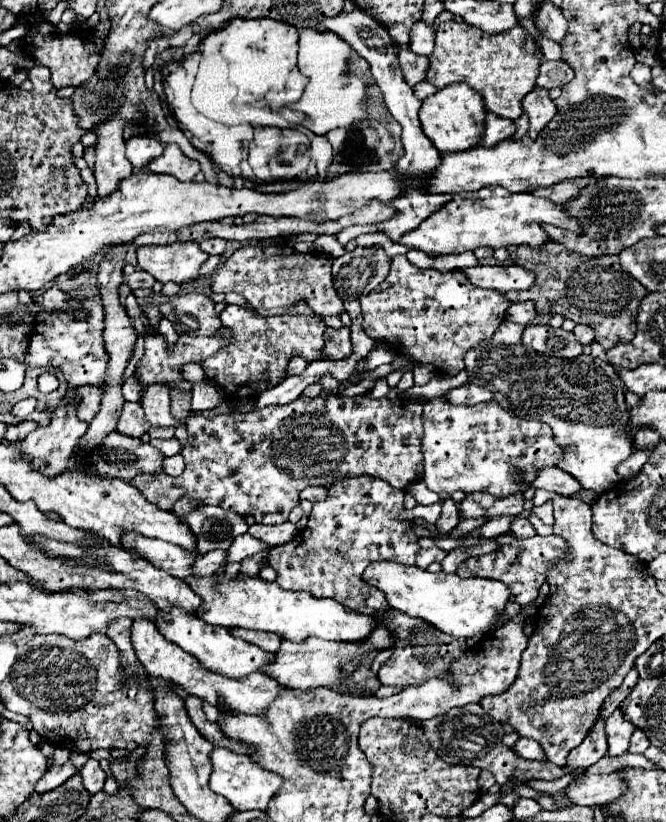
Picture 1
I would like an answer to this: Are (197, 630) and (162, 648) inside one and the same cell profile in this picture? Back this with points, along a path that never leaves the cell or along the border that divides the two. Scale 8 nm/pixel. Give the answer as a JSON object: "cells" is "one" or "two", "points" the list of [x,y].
{"cells":"two","points":[[155,620],[155,626],[167,640],[174,642],[183,650],[189,652],[189,654],[192,654],[209,670],[214,670],[226,677]]}

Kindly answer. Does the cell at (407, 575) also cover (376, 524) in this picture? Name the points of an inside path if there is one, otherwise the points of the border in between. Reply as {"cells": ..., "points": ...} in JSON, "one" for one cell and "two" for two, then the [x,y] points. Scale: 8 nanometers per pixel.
{"cells":"two","points":[[370,585],[362,579],[362,575],[365,568],[373,562],[393,561],[409,566],[415,565]]}

